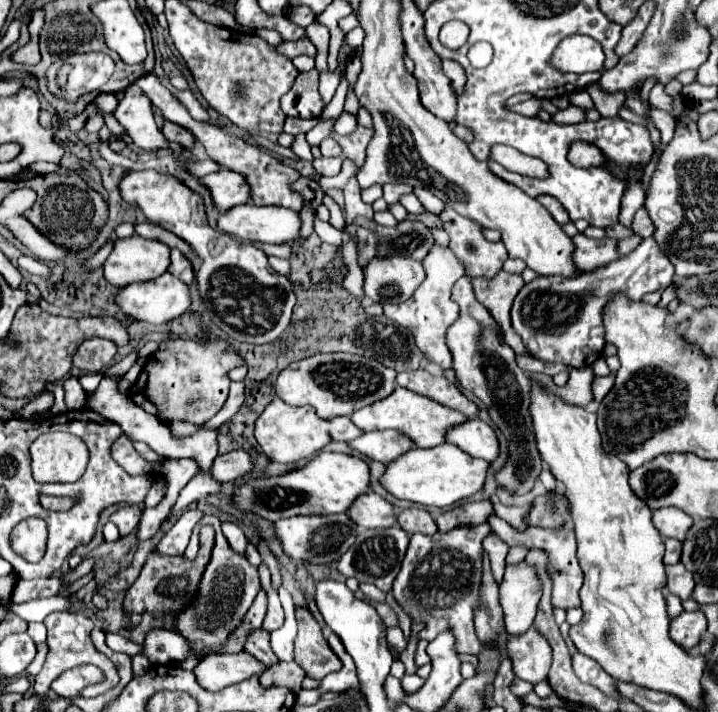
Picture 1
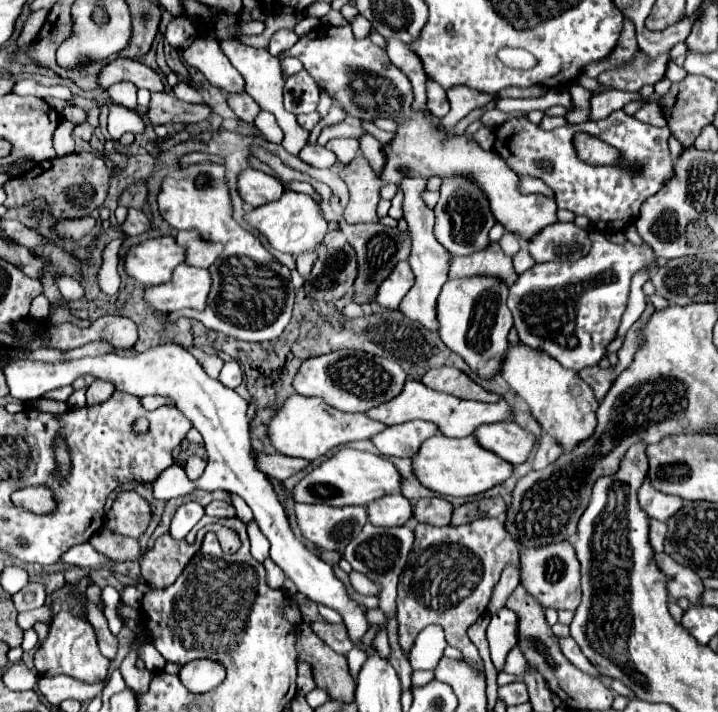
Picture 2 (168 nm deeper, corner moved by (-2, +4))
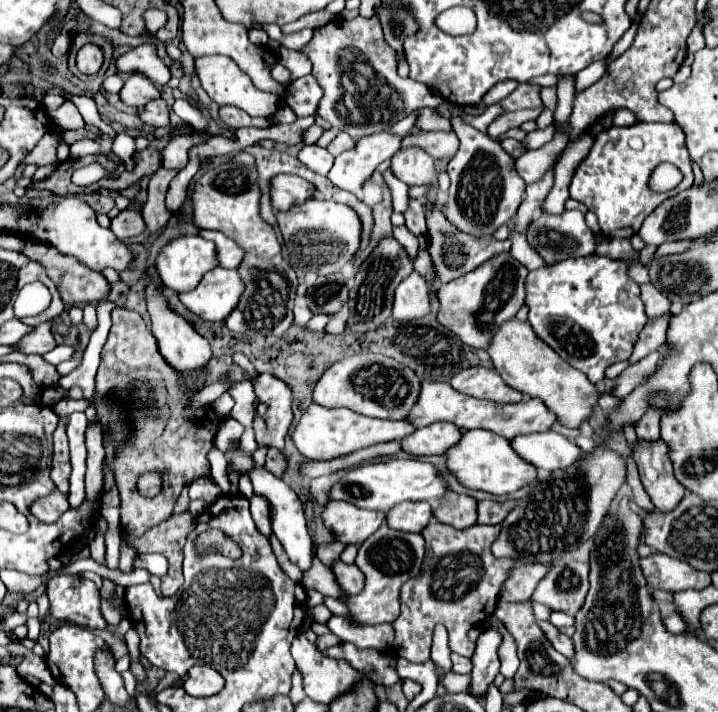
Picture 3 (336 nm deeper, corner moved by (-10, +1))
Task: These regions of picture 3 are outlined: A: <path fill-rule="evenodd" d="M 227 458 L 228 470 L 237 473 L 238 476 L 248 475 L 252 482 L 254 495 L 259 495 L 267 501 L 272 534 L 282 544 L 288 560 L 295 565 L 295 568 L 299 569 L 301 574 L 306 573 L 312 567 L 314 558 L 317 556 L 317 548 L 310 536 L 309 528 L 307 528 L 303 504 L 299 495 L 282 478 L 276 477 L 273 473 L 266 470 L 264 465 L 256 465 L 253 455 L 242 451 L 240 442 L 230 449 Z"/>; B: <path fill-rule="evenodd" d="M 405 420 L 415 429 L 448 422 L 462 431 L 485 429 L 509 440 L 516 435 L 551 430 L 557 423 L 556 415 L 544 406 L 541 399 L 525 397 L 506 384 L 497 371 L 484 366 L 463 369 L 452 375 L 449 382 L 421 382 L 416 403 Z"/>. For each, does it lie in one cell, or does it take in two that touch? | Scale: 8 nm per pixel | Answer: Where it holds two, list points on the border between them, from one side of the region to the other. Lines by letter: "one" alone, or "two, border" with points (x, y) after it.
A: one
B: two, border (449, 382), (452, 387), (460, 392), (495, 402), (516, 402), (525, 397)

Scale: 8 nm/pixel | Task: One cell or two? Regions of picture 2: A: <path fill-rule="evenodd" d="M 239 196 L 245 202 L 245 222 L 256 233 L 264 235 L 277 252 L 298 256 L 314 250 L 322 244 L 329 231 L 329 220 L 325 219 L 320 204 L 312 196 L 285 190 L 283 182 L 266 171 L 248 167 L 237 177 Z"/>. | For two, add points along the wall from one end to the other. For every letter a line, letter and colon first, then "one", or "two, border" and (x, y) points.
A: two, border (285, 190), (273, 201), (248, 208)

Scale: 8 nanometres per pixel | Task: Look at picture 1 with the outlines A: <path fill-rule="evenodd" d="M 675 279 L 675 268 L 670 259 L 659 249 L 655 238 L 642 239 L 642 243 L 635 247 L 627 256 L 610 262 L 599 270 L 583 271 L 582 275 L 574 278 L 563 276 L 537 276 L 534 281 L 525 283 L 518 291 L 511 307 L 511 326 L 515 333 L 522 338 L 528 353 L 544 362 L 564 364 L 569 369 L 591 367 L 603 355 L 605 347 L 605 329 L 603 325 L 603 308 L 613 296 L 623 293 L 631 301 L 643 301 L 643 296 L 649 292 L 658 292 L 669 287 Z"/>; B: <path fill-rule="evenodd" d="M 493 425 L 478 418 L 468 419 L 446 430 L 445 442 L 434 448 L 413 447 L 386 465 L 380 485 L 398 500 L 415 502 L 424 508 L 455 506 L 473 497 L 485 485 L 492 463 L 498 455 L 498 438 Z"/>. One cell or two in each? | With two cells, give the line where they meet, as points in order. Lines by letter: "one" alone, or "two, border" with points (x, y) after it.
A: one
B: two, border (445, 441), (447, 440), (457, 445), (473, 457), (485, 459), (489, 462)

